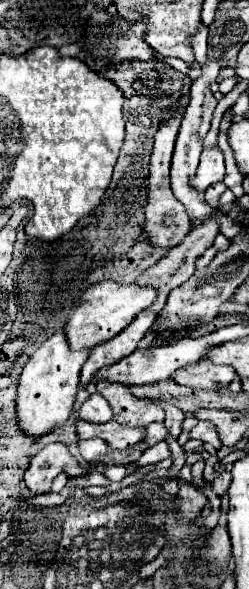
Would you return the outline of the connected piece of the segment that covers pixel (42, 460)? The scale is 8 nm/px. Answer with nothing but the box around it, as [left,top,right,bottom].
[24,443,96,495]

